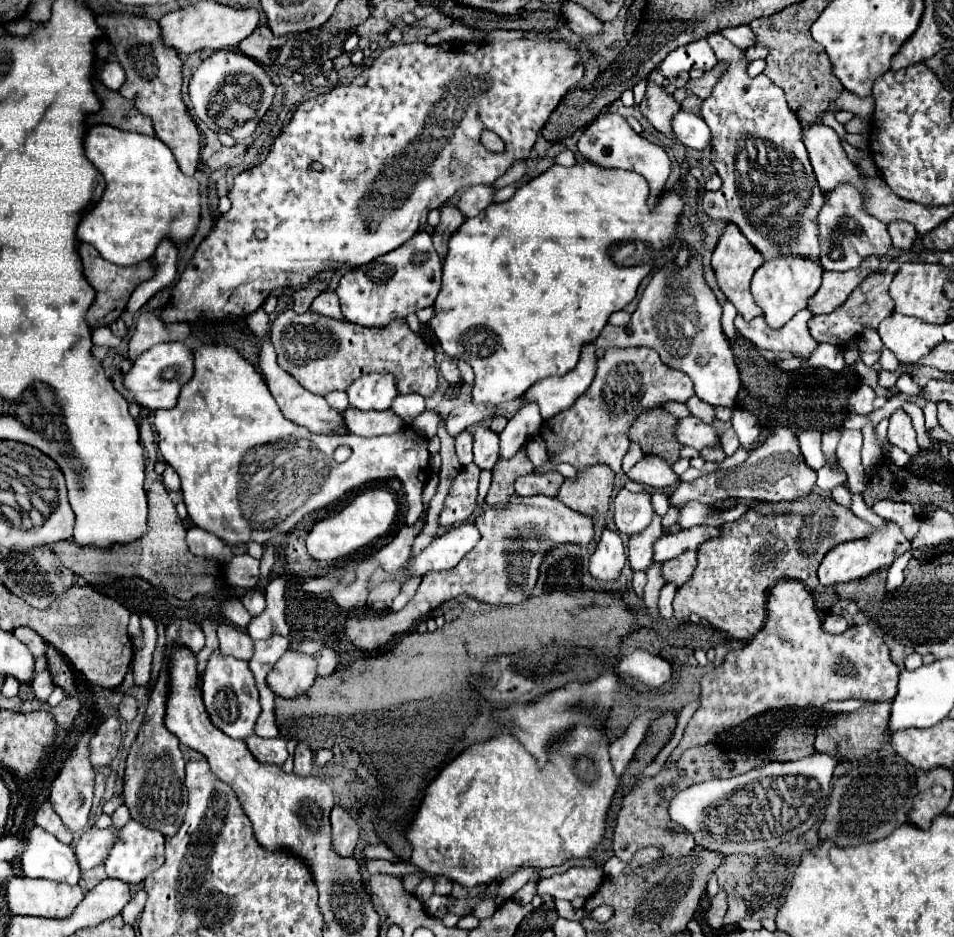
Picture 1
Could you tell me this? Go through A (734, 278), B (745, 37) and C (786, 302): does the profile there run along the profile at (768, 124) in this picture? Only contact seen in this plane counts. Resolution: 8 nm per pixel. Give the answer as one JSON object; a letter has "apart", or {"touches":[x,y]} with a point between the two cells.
{"A":{"touches":[747,239]},"B":{"touches":[731,41]},"C":{"touches":[794,257]}}

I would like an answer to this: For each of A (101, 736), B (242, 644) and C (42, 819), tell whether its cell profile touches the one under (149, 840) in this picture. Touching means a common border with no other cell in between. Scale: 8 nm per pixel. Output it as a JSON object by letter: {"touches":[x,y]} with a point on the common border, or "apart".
{"A":"apart","B":"apart","C":"apart"}

